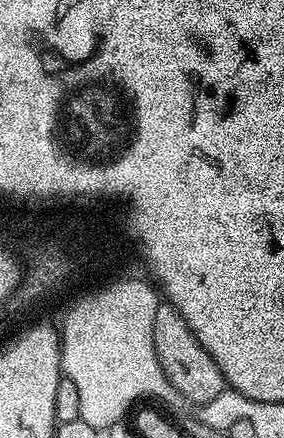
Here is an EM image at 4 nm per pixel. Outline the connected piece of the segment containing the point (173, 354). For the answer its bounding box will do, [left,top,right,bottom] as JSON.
[153,303,225,405]

